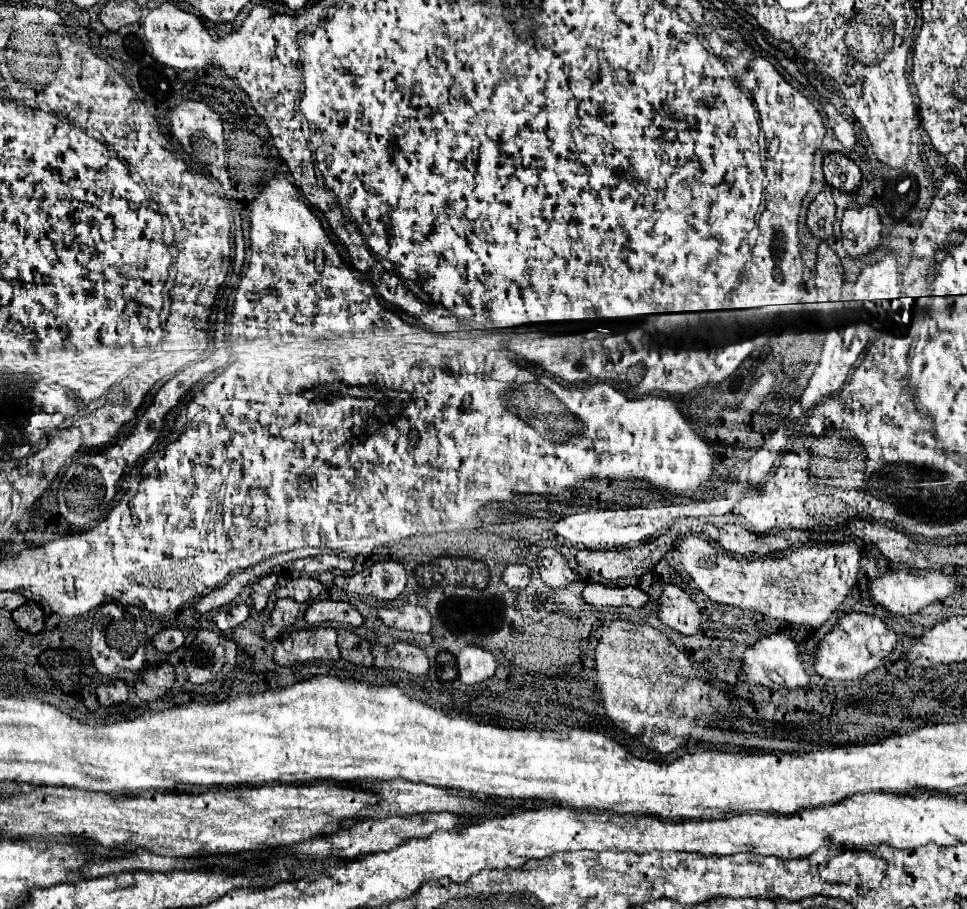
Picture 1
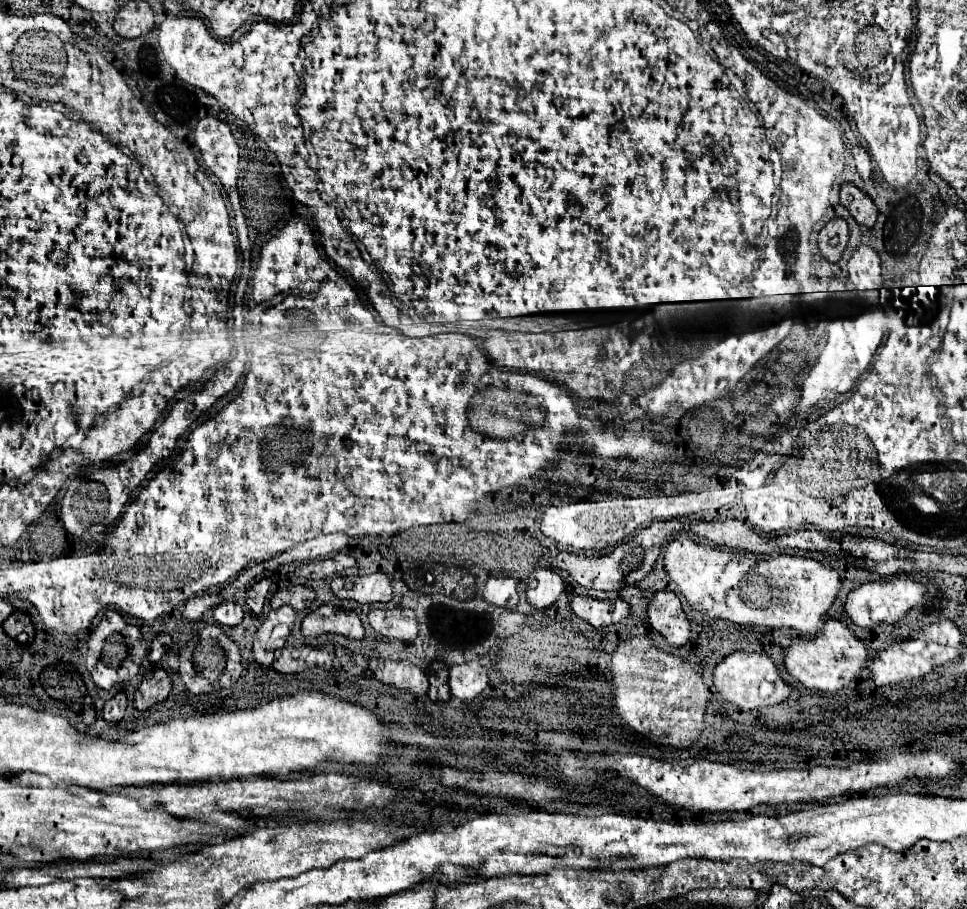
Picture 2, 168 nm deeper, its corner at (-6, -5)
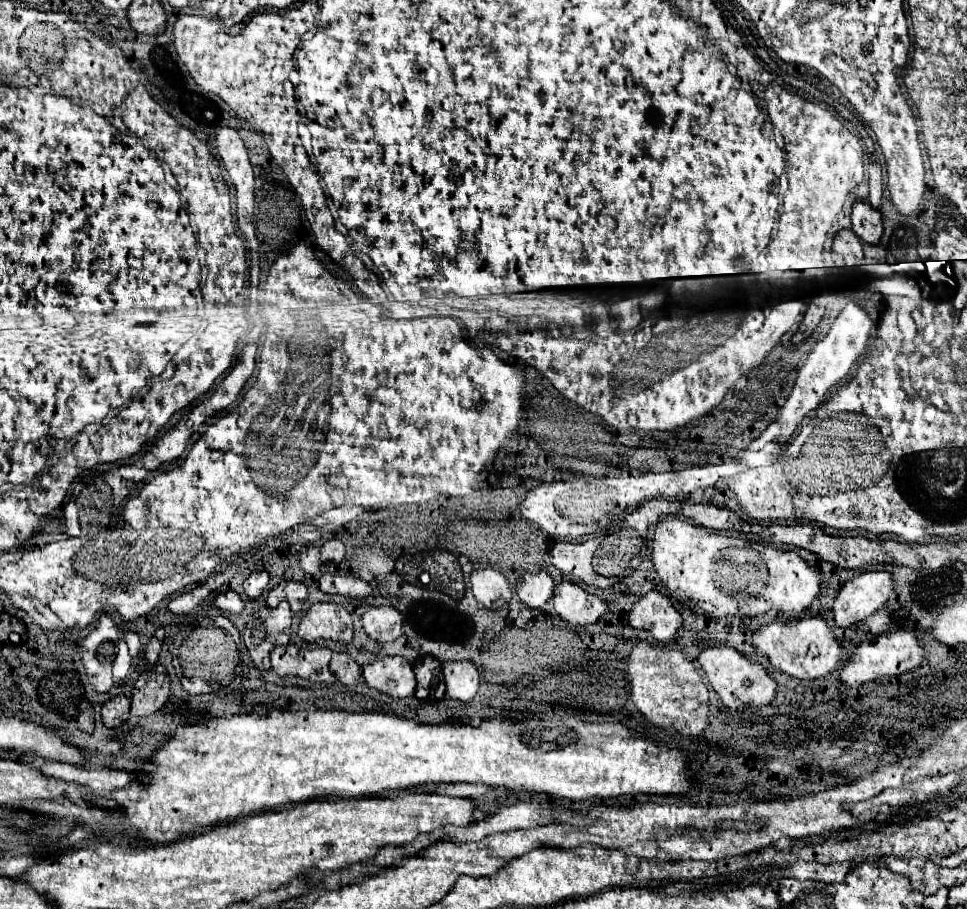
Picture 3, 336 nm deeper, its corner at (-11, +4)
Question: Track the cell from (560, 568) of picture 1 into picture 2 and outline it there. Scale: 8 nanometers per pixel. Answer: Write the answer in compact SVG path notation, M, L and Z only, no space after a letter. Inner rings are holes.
M534 569L526 581L526 599L536 609L550 607L566 589L562 577L550 569Z

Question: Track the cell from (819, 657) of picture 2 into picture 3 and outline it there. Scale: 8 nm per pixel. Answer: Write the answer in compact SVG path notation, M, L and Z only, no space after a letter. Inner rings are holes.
M803 618L799 622L773 622L761 626L755 632L753 644L765 656L769 656L773 668L781 670L783 674L801 678L801 680L817 680L823 678L841 666L843 658L843 644L833 636L825 618Z

